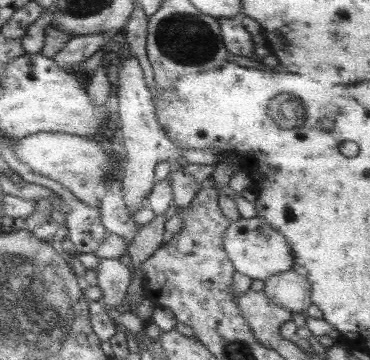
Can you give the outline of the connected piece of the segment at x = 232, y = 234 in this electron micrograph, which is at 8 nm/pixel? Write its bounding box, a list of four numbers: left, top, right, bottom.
[223,216,293,281]

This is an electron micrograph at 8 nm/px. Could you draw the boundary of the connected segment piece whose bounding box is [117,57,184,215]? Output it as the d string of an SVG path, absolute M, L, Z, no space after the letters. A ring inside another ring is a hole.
M128 57L123 59L120 65L121 72L117 78L120 81L120 91L118 92L118 100L120 101L120 109L118 114L119 128L123 131L127 146L127 159L124 162L124 194L126 202L128 202L133 215L142 210L148 202L148 196L152 194L154 186L156 186L156 170L160 162L170 162L173 165L182 163L184 151L168 136L164 125L160 124L158 112L156 112L156 102L154 102L154 94L150 90L150 86L146 83L146 74L144 68L140 64L140 60L136 57Z

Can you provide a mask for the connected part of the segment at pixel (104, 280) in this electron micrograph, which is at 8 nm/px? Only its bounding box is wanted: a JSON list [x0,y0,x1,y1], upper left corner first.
[98,258,134,306]

